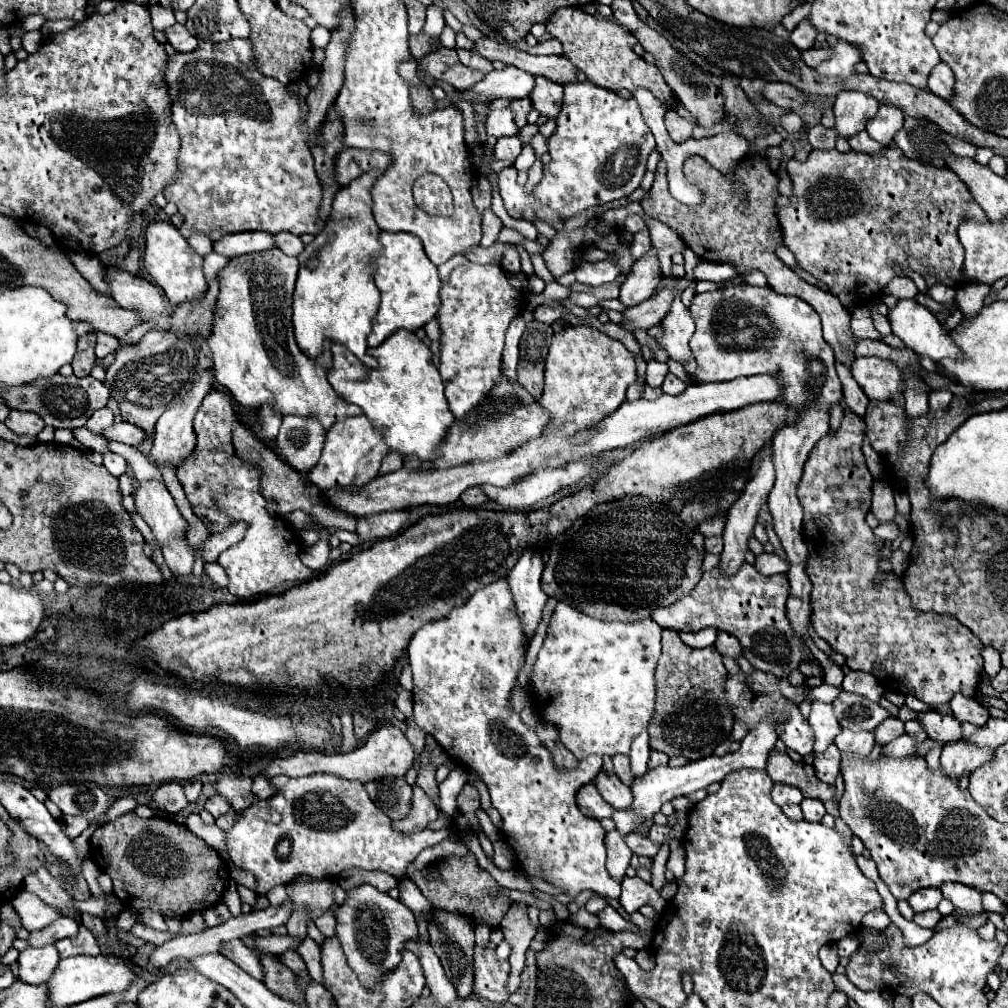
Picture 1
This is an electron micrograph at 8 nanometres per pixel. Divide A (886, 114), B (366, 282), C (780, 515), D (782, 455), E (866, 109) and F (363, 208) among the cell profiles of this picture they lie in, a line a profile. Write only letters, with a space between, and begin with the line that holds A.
A
B F
C D
E

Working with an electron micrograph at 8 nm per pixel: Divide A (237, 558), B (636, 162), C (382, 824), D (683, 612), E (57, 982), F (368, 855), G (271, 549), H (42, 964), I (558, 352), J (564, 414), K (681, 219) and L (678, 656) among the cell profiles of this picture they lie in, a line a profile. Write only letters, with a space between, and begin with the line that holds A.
A G
B
C F
D
E
H
I J
K
L

